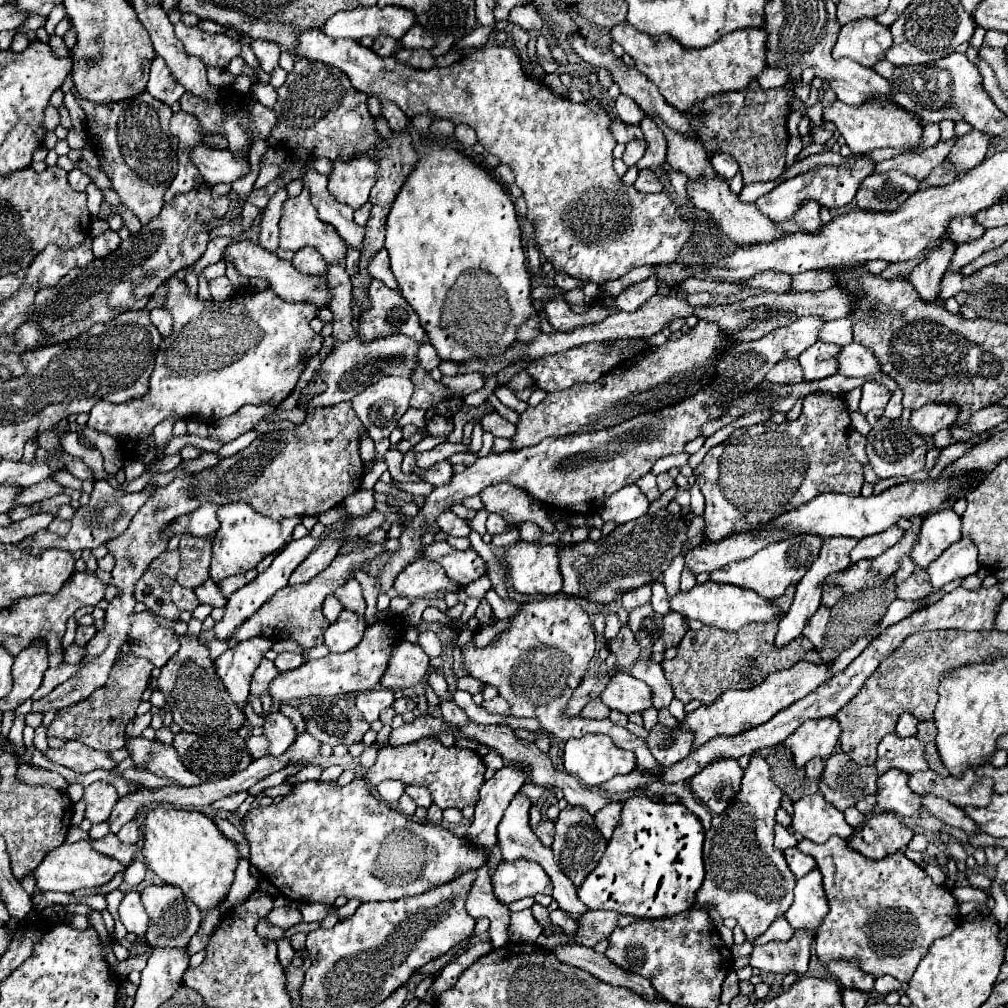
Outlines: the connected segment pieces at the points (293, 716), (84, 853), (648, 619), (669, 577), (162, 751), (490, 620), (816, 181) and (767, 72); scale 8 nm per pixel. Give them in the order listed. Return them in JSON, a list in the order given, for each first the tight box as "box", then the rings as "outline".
[{"box":[280,704,306,736],"outline":[[[286,704],[280,707],[280,712],[288,717],[294,724],[297,731],[296,736],[299,736],[306,731],[306,724],[298,708]]]},{"box":[32,840,126,892],"outline":[[[80,840],[76,844],[62,844],[54,852],[48,852],[42,864],[32,872],[36,876],[36,888],[42,892],[74,892],[78,888],[96,888],[102,884],[108,884],[116,874],[124,872],[126,866],[110,856],[102,856],[100,852],[94,852],[88,844],[88,840]]]},{"box":[628,604,662,648],"outline":[[[650,604],[632,610],[628,626],[642,648],[652,646],[658,640],[658,636],[662,636],[662,616],[656,614]]]},{"box":[664,558,684,596],"outline":[[[674,558],[670,568],[664,572],[664,586],[668,596],[676,596],[680,590],[680,572],[684,568],[684,558]]]},{"box":[124,734,202,786],"outline":[[[126,734],[124,748],[128,750],[128,754],[136,766],[144,766],[146,770],[150,770],[156,776],[170,778],[170,780],[178,782],[180,786],[202,784],[202,780],[198,780],[198,776],[194,776],[190,770],[184,768],[174,746],[162,744],[158,740],[146,740],[142,736],[130,738]]]},{"box":[476,600,494,630],"outline":[[[480,600],[480,606],[476,610],[476,618],[478,618],[478,630],[494,624],[494,614],[492,614],[492,608],[486,600]]]},{"box":[756,154,876,222],"outline":[[[860,154],[860,158],[850,160],[850,162],[842,162],[838,166],[814,166],[812,170],[808,170],[808,172],[796,176],[796,178],[790,178],[790,180],[782,182],[770,194],[758,198],[756,204],[762,210],[762,214],[768,216],[774,222],[784,222],[784,220],[792,218],[794,212],[802,206],[802,200],[808,200],[808,198],[816,200],[824,208],[840,208],[840,206],[846,206],[846,204],[852,202],[852,198],[856,196],[858,184],[868,174],[874,172],[874,166],[876,164],[866,154]]]},{"box":[758,66,788,90],"outline":[[[766,66],[760,74],[758,74],[758,84],[764,88],[764,90],[774,90],[774,88],[784,88],[786,82],[788,82],[788,72],[784,70],[776,70],[772,66]]]}]

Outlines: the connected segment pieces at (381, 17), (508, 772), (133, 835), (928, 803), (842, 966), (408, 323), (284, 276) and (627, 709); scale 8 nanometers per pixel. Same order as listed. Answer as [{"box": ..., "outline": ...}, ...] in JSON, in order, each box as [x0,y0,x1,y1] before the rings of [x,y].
[{"box":[324,6,416,40],"outline":[[[370,6],[370,8],[354,8],[350,12],[338,12],[334,14],[324,28],[324,34],[330,38],[350,38],[350,40],[360,40],[364,36],[370,38],[378,38],[382,34],[392,36],[396,40],[400,40],[412,26],[416,24],[416,16],[412,10],[406,8],[398,8],[398,6],[386,6],[386,8],[378,8],[378,6]]]},{"box":[466,766,526,854],"outline":[[[504,766],[494,774],[492,780],[484,782],[480,788],[480,802],[476,804],[474,822],[468,828],[466,840],[472,844],[482,846],[488,854],[496,844],[496,828],[502,820],[502,814],[514,794],[526,782],[526,772],[516,766]]]},{"box":[116,822,140,844],"outline":[[[128,822],[122,830],[116,832],[116,836],[118,836],[122,842],[128,842],[128,844],[132,842],[132,844],[134,844],[134,842],[140,838],[140,826],[138,826],[136,822]]]},{"box":[920,794,980,834],"outline":[[[924,794],[920,796],[922,798],[922,808],[926,808],[930,814],[934,814],[936,818],[940,818],[944,824],[948,826],[956,826],[968,834],[980,834],[978,826],[966,818],[964,810],[962,808],[956,808],[954,804],[938,798],[938,796],[932,796],[932,794]]]},{"box":[828,960,874,992],"outline":[[[830,960],[828,962],[830,974],[836,976],[844,988],[858,988],[862,992],[870,992],[874,988],[874,978],[858,966],[860,964],[854,960],[846,960],[846,962],[844,960]]]},{"box":[360,280,426,342],"outline":[[[372,280],[368,298],[372,308],[360,316],[360,340],[374,340],[374,336],[388,336],[390,332],[402,332],[418,342],[424,340],[426,332],[420,326],[414,308],[396,290],[386,288],[380,280]]]},{"box":[222,240,330,306],"outline":[[[238,240],[238,242],[232,242],[224,248],[222,252],[222,260],[230,260],[234,264],[234,268],[238,270],[238,274],[242,276],[248,276],[248,278],[264,278],[270,282],[270,288],[282,298],[282,300],[288,300],[288,302],[314,302],[318,306],[328,306],[328,300],[330,300],[330,292],[326,288],[326,280],[324,276],[306,276],[302,272],[298,272],[290,262],[284,262],[280,260],[276,254],[272,252],[266,252],[262,246],[258,244],[252,244],[250,240]]]},{"box":[600,672,652,716],"outline":[[[616,672],[600,698],[610,710],[618,710],[626,716],[652,708],[650,688],[644,682],[632,678],[628,672]]]}]

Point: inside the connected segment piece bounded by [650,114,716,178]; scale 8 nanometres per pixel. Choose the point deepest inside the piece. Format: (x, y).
(685, 153)

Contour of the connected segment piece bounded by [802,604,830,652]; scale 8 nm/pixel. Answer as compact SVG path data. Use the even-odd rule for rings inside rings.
M820 604L816 614L808 620L806 628L802 630L802 636L806 636L814 648L820 652L822 650L822 636L824 636L824 630L826 630L826 622L828 622L828 616L830 616L830 608Z

